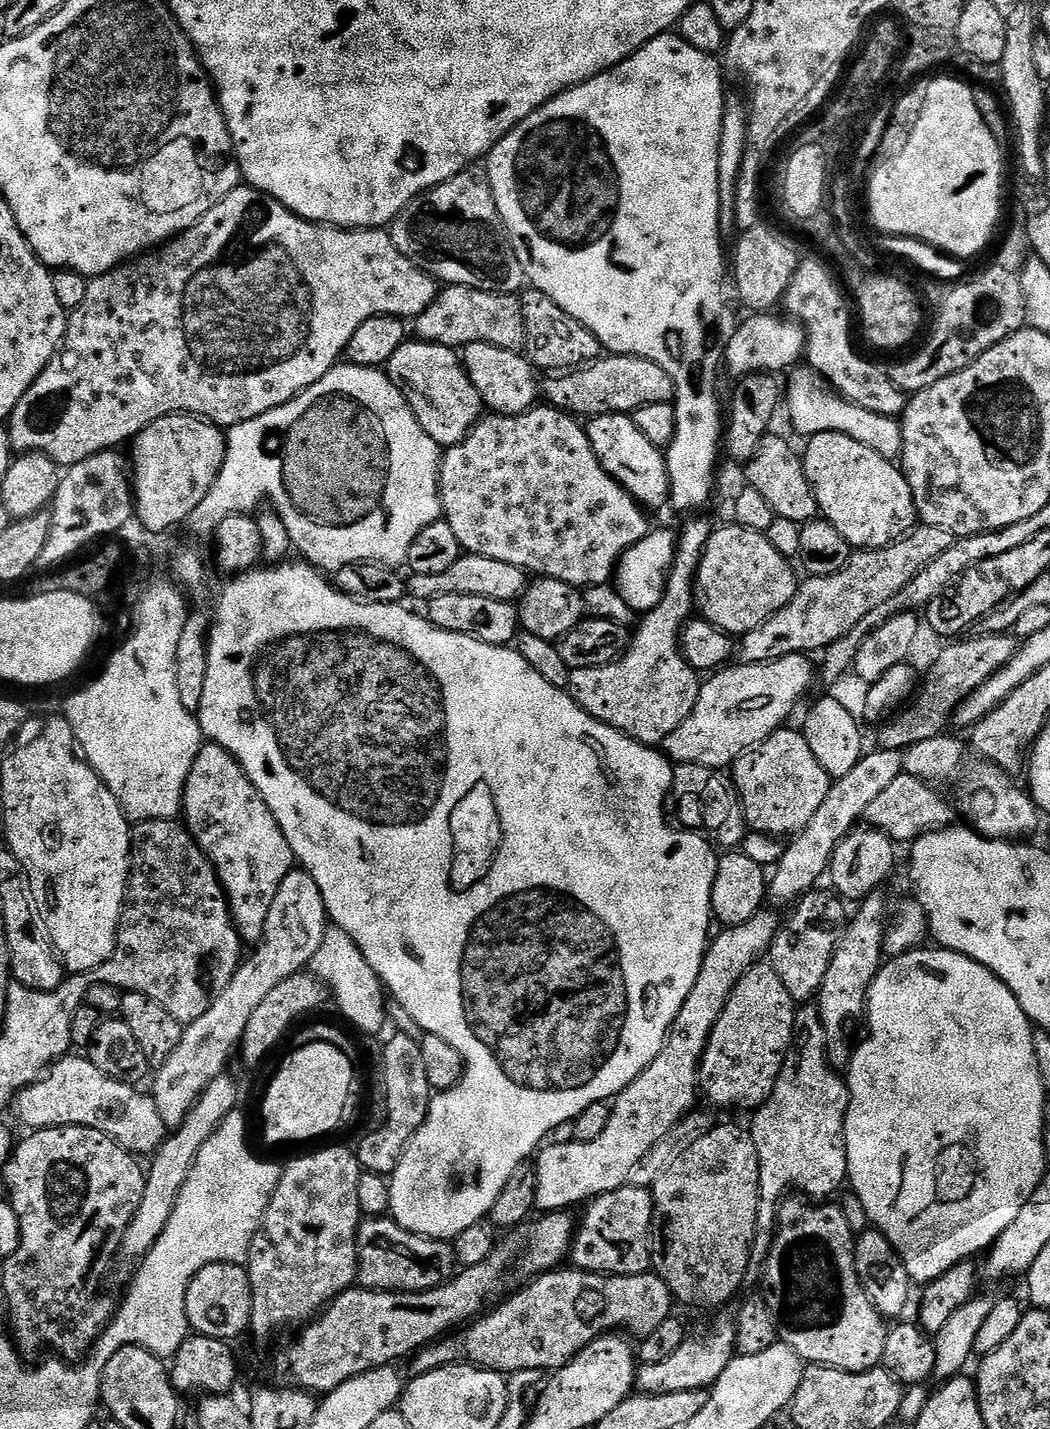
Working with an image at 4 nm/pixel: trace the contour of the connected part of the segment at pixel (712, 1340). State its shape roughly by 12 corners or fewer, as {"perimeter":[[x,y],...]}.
{"perimeter":[[735,1319],[640,1364],[650,1394],[708,1390],[737,1355]]}

